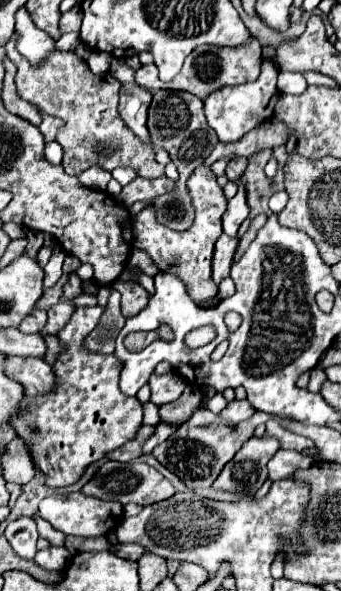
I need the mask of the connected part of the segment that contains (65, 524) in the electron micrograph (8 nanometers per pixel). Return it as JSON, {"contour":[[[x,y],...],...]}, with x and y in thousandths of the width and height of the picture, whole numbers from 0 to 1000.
{"contour":[[[214,832],[214,836],[138,839],[114,853],[114,870],[161,897],[261,910],[261,907],[302,907],[320,897],[337,897],[361,876],[361,856],[349,849],[314,849],[314,846],[290,846],[279,839],[249,839],[243,832]]]}

